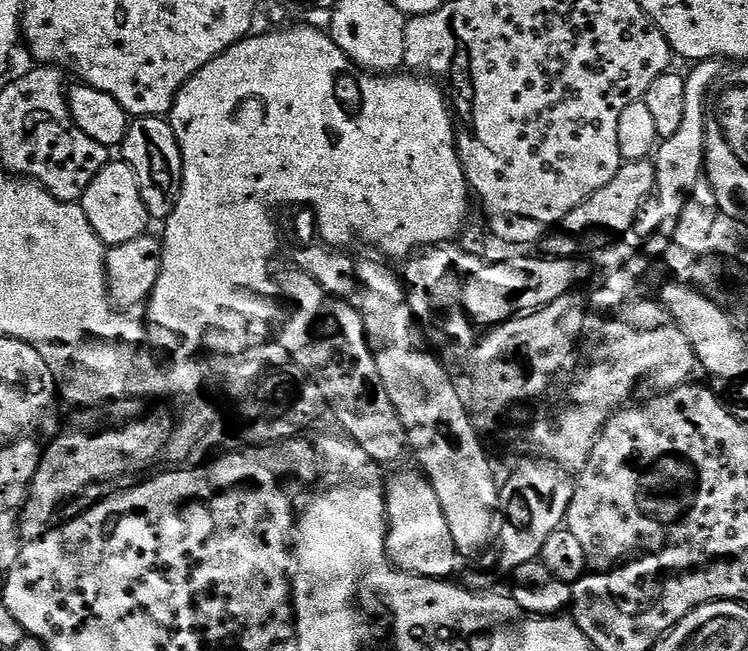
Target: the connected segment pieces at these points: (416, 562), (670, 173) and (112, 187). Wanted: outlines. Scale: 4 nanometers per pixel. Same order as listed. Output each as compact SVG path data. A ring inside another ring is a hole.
M396 470L393 476L389 475L386 480L386 495L388 497L388 556L392 559L392 563L397 568L401 568L404 572L409 572L415 576L424 576L427 580L442 580L445 578L452 578L456 572L456 567L462 564L462 557L457 552L454 546L454 538L450 538L450 526L446 526L446 514L442 514L442 506L438 503L438 494L434 494L432 484L429 482L428 477L416 472L400 472L404 470Z
M701 60L697 61L691 68L693 69L685 75L686 101L682 121L675 134L657 145L652 156L656 184L654 196L661 207L662 223L658 226L655 234L643 241L642 251L651 260L661 259L661 256L668 249L678 220L684 211L684 206L692 196L694 189L699 185L703 175L706 97L721 77L722 66L716 60Z
M123 158L109 159L107 166L94 178L94 182L86 186L78 203L86 218L90 218L94 234L98 234L105 246L134 242L134 238L149 231L150 217L146 210L146 202L142 202L142 194L138 190L138 178Z

